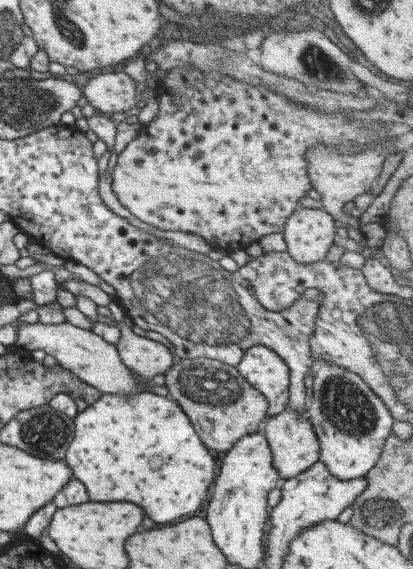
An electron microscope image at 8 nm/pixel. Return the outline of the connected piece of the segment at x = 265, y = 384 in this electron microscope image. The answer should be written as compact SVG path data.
M263 345L248 347L237 363L236 370L267 399L266 417L283 411L286 398L289 398L289 371L275 351Z

